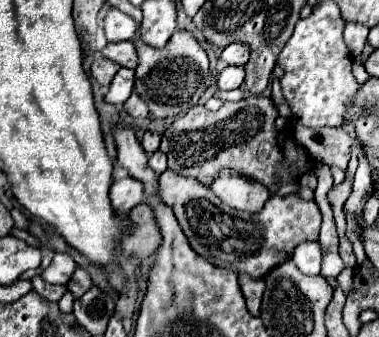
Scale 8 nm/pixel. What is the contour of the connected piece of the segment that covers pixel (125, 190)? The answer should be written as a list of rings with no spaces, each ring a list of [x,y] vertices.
[[[126,176],[112,184],[110,200],[116,212],[128,214],[134,206],[144,202],[144,184],[132,176]]]

